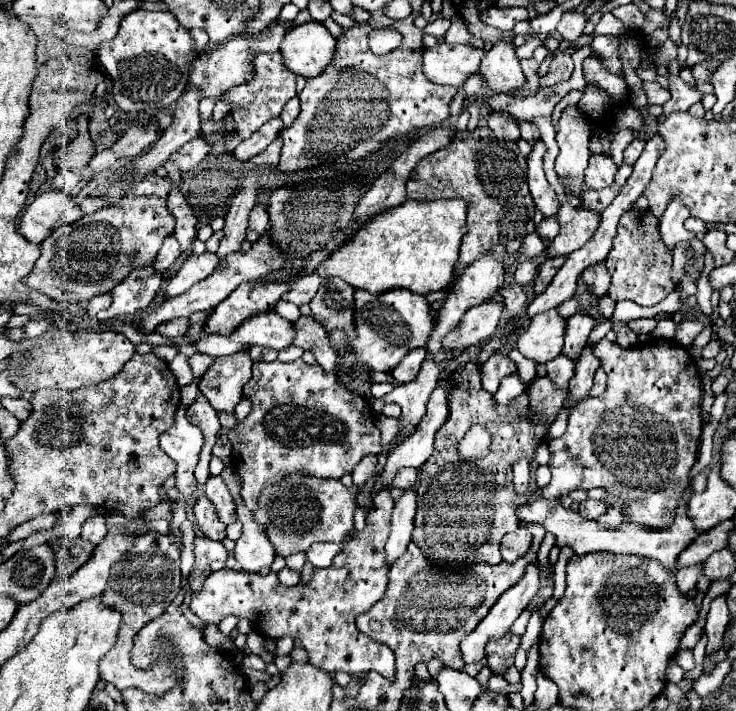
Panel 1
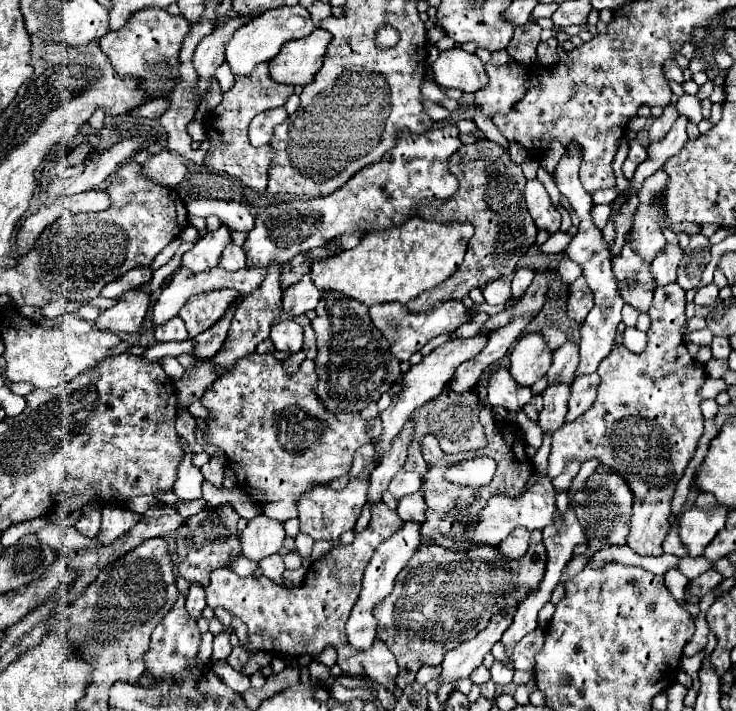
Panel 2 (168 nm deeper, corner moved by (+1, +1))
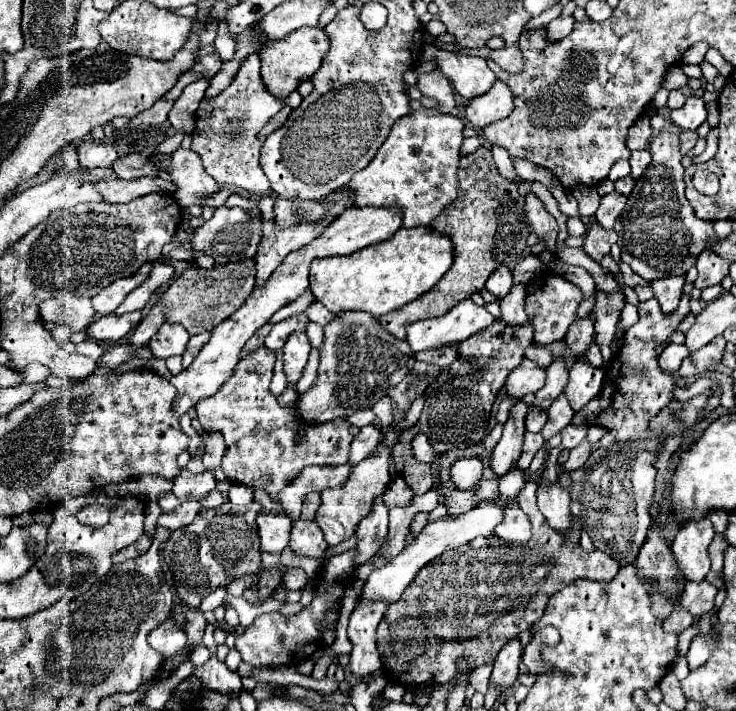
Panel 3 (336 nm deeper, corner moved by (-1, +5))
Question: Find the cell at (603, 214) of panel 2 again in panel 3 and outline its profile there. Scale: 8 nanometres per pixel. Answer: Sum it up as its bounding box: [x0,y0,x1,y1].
[595,191,627,229]

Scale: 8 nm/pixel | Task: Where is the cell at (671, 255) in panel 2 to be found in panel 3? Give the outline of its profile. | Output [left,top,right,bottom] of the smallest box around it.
[651,277,685,315]

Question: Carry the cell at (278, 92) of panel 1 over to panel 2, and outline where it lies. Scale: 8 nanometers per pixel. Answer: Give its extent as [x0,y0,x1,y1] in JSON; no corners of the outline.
[205,63,293,193]

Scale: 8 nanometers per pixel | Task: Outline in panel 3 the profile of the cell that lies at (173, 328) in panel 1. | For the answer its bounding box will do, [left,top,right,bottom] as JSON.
[149,323,189,359]

